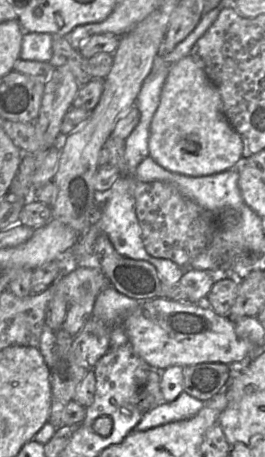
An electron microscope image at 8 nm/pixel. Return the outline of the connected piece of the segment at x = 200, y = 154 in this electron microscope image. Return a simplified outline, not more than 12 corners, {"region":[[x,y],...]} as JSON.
{"region":[[191,55],[165,80],[149,156],[187,176],[239,166],[242,139]]}

